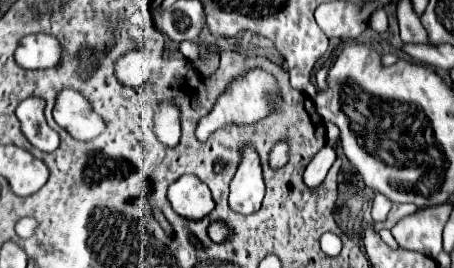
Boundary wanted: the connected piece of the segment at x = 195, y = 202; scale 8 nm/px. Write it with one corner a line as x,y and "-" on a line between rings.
182,176
168,188
172,208
190,220
200,220
214,210
210,188
196,176

